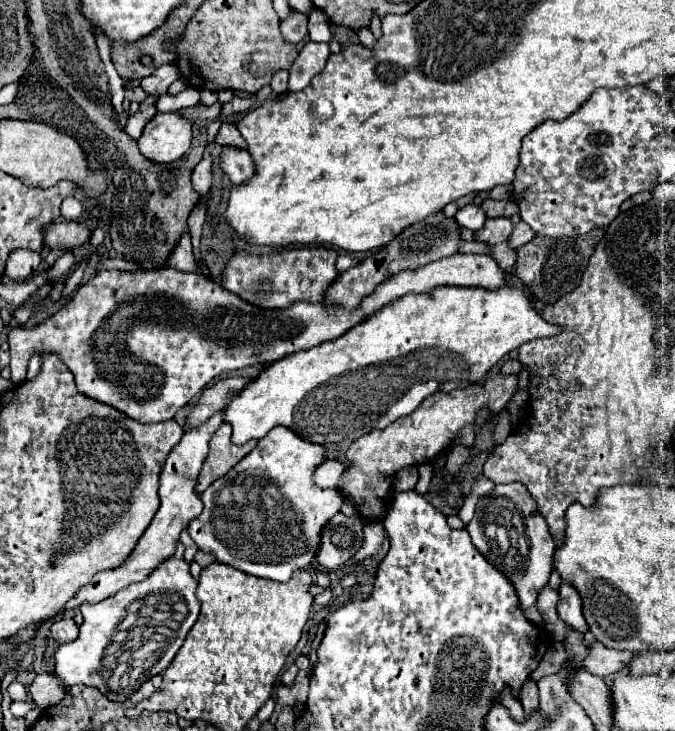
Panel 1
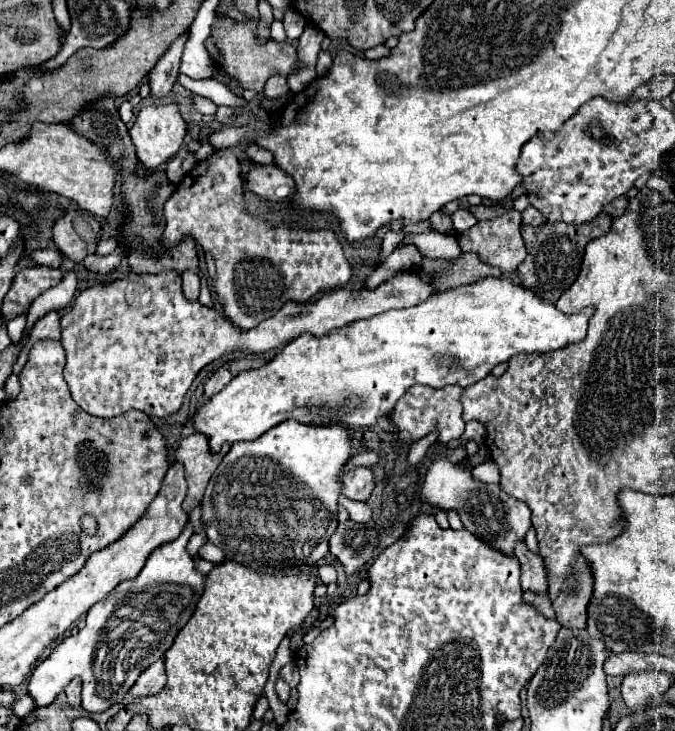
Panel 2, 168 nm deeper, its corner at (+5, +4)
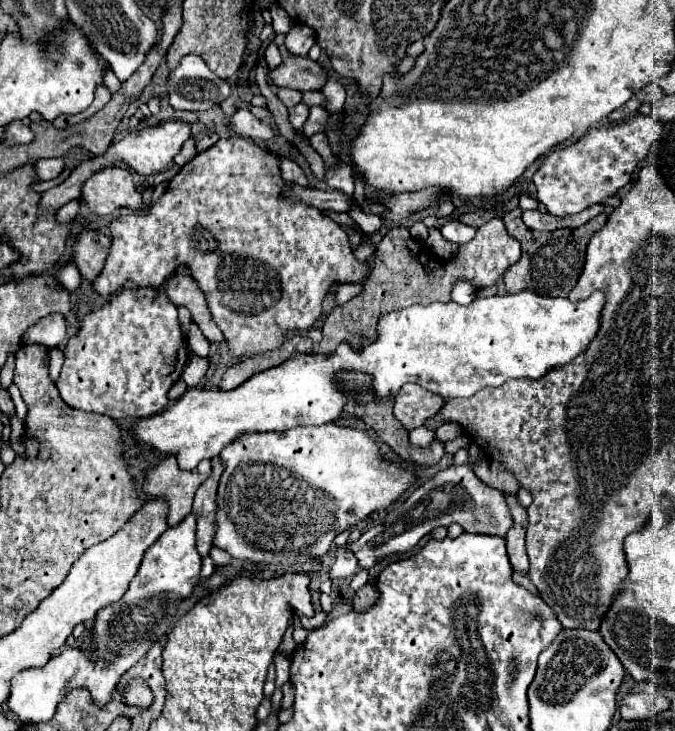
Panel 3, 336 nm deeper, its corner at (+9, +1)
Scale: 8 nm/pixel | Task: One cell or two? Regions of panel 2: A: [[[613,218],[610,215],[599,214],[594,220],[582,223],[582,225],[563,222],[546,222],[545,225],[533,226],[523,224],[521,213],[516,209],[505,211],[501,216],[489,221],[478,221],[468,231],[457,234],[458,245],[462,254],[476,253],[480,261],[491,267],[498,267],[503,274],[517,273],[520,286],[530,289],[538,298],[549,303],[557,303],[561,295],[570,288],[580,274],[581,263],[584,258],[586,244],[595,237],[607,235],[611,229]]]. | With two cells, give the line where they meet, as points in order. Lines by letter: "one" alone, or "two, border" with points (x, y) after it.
A: two, border (523, 224), (520, 227), (520, 234), (526, 249), (526, 255), (516, 270)

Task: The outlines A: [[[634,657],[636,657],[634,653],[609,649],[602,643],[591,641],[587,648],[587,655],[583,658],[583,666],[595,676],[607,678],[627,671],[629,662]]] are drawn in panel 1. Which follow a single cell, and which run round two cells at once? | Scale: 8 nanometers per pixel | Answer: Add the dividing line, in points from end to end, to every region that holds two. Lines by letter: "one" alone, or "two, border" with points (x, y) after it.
A: one

